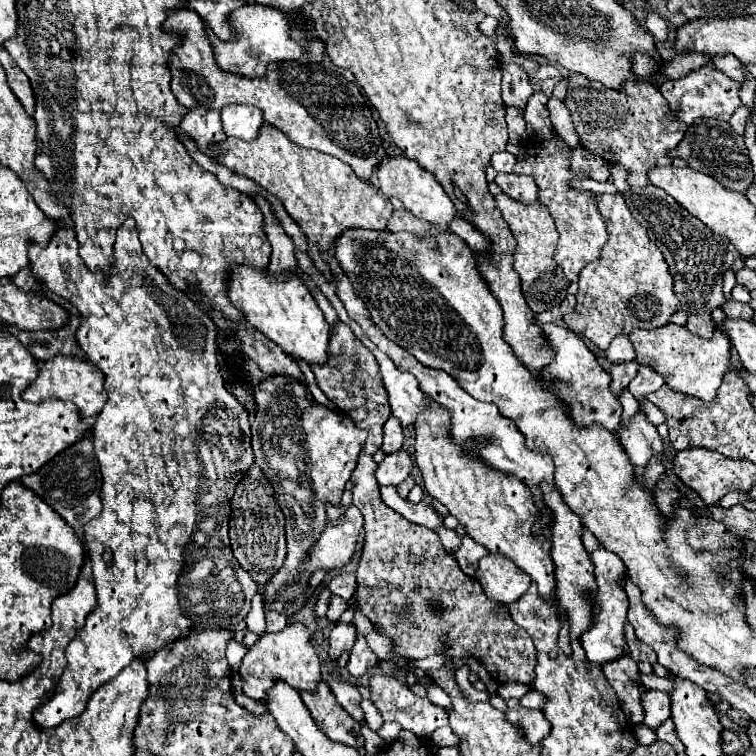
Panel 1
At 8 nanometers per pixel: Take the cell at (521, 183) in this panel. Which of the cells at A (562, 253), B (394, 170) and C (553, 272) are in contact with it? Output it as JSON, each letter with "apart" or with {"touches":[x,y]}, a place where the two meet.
{"A":{"touches":[532,178]},"B":"apart","C":{"touches":[518,199]}}

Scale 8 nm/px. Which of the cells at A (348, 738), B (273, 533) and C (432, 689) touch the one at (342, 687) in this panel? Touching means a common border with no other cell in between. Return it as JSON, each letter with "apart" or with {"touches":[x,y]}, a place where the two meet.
{"A":{"touches":[343,706]},"B":"apart","C":"apart"}

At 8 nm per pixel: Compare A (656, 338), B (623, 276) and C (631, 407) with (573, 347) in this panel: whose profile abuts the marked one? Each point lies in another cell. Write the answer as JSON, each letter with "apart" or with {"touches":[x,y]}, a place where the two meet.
{"A":"apart","B":{"touches":[571,330]},"C":{"touches":[622,409]}}

